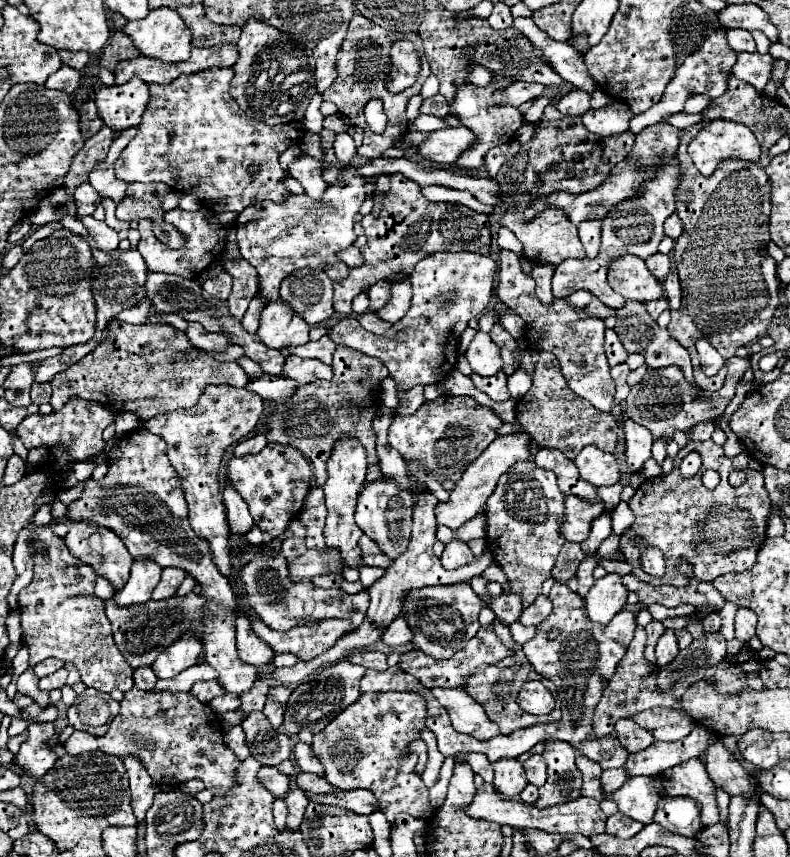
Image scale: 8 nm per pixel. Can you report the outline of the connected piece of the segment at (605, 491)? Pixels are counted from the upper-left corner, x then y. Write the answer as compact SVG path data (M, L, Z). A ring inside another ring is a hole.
M617 482L613 486L601 486L601 488L597 488L597 494L599 494L601 500L605 500L605 508L607 510L613 510L619 504L621 490L623 490L623 484L621 482Z

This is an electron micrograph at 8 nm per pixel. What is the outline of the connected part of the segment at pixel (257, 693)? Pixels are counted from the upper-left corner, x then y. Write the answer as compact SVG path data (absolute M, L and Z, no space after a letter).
M269 676L257 680L257 684L255 684L249 692L241 694L241 706L239 706L237 710L243 712L245 716L249 716L249 714L255 712L255 710L263 710L265 696L267 696L271 684L273 684L273 678L269 678Z

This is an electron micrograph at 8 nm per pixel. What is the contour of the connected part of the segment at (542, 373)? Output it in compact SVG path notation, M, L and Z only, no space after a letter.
M539 352L539 362L535 364L531 390L517 400L515 406L517 420L521 428L535 440L535 444L557 448L569 460L573 460L585 446L593 444L605 452L613 452L617 446L617 424L611 414L599 412L585 398L579 398L565 384L561 376L557 358L551 352Z

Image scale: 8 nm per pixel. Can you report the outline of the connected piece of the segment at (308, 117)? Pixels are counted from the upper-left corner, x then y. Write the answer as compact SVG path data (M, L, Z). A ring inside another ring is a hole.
M315 92L315 96L313 96L311 102L309 102L309 108L307 108L307 112L305 112L305 130L315 132L315 134L319 134L319 132L323 130L323 114L319 112L321 102L323 102L321 94Z

